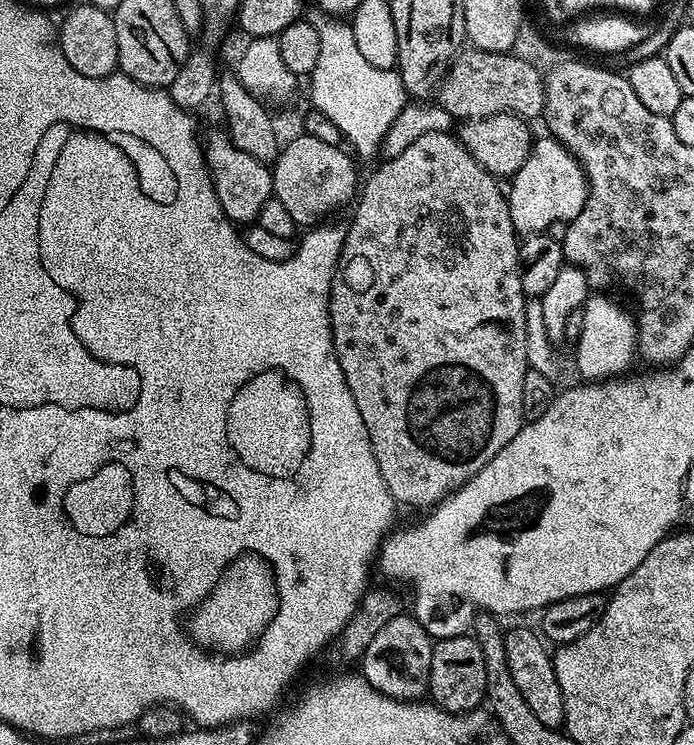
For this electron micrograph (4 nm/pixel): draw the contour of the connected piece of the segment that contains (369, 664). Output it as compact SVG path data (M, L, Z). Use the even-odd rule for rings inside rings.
M389 615L388 621L366 646L362 657L362 675L374 691L388 696L389 700L423 701L428 696L430 678L430 654L434 643L425 625L415 615Z

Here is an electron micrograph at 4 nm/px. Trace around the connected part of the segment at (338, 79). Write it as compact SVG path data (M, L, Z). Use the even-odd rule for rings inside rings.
M327 14L315 15L307 17L321 39L321 53L308 82L311 105L338 126L341 137L348 140L362 157L376 156L387 130L407 105L404 83L395 69L382 68L383 65L362 55L347 21Z

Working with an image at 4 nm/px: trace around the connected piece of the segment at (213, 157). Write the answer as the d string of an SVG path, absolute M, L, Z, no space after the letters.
M227 131L212 132L202 140L202 147L206 153L208 171L212 174L212 185L216 191L216 201L222 206L222 210L227 214L229 220L237 226L248 226L259 221L262 206L266 206L268 200L273 199L272 171L267 163L254 158L246 150L240 150L234 144Z

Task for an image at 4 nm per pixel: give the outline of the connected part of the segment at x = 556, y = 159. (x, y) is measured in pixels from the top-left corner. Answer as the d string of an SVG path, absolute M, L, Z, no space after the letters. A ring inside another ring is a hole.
M550 134L537 139L532 146L532 153L522 162L522 166L510 178L507 185L508 209L510 218L514 222L514 230L521 237L544 234L549 231L551 224L567 225L568 221L578 218L582 214L582 206L588 197L588 179L584 177L582 166L570 154L570 150L562 142L558 142Z

